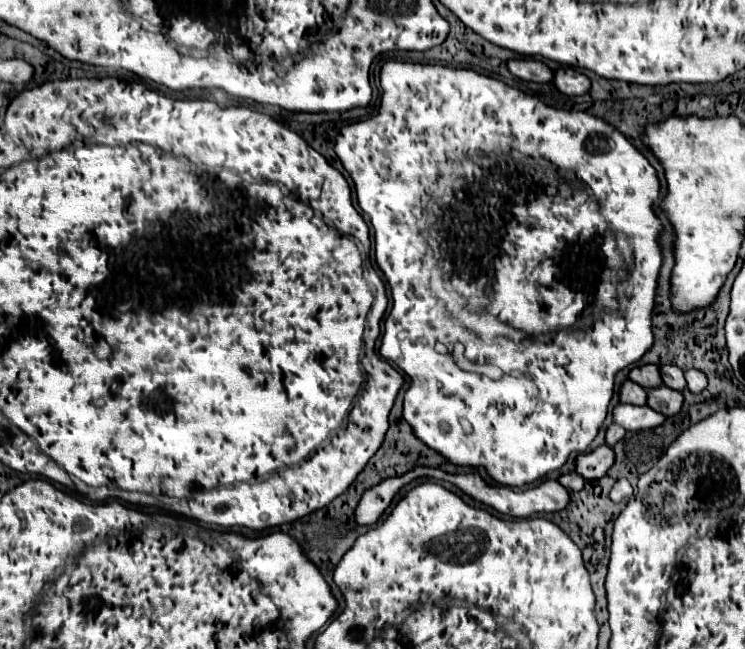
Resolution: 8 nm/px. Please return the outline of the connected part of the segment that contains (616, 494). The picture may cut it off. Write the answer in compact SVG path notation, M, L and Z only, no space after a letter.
M618 479L610 491L612 501L622 501L626 497L632 497L632 485L628 479Z

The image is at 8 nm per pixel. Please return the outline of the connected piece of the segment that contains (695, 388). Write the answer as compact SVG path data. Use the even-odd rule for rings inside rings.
M688 369L684 375L686 375L688 389L690 389L692 393L700 393L700 391L706 389L708 379L706 379L706 375L704 375L702 371L698 371L698 369Z

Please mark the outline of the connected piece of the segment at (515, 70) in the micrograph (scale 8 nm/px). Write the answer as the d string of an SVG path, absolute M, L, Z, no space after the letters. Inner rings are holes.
M510 59L508 69L512 75L534 83L550 83L550 77L554 77L554 71L546 63L532 59Z

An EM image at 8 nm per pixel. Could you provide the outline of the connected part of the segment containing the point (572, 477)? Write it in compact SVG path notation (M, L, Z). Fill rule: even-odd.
M576 473L562 475L558 481L560 481L566 489L570 489L570 491L580 491L580 489L584 489L584 485L586 485L586 479L584 479L584 477L578 477Z

